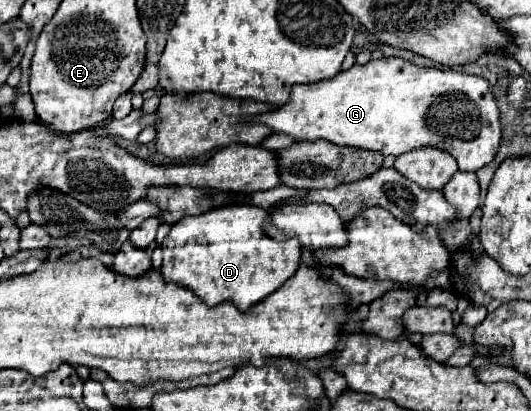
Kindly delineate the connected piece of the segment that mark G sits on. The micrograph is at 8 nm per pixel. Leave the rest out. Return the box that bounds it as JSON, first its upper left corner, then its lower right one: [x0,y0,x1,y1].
[254,58,502,172]

